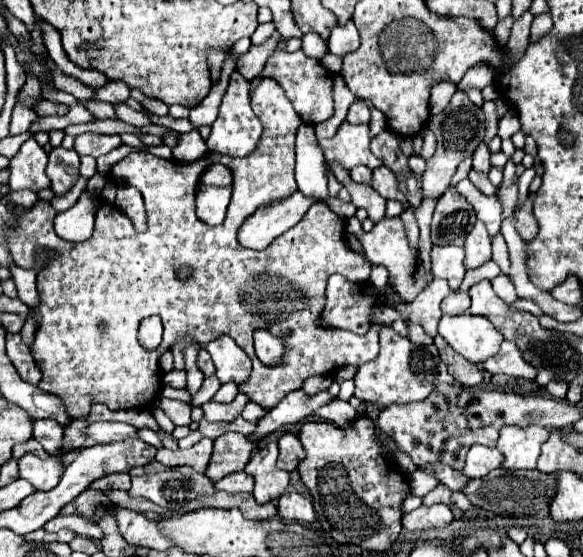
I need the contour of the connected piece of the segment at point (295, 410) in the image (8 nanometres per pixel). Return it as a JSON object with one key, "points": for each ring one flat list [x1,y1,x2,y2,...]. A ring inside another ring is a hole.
{"points":[[295,390,295,392,287,394,275,408,271,408,257,422,257,430,253,432,253,436,255,438,263,438,263,436,279,430,281,426,297,424,303,418,311,416,323,404,329,404,331,400,335,400,335,398,327,390,323,390,323,392,315,394,315,396,307,396,303,390]]}

